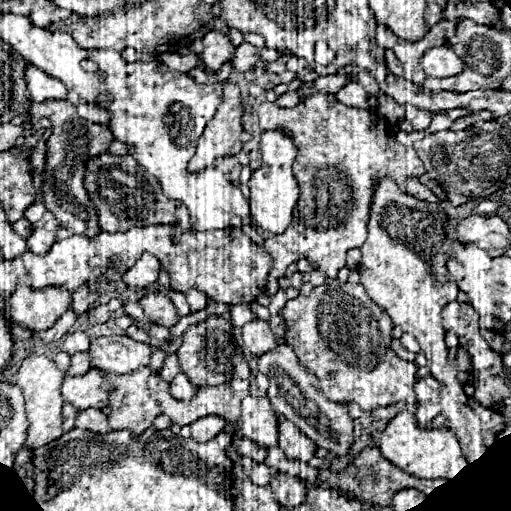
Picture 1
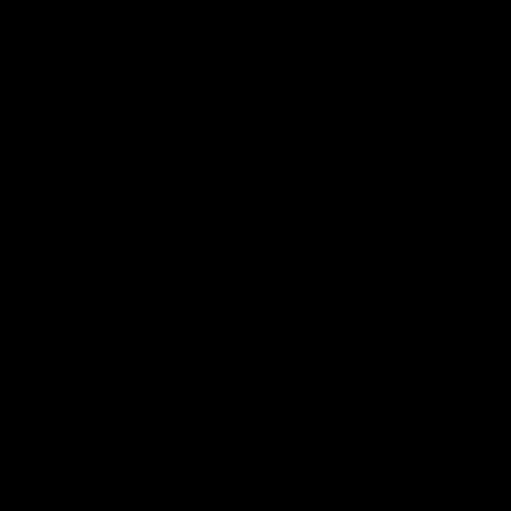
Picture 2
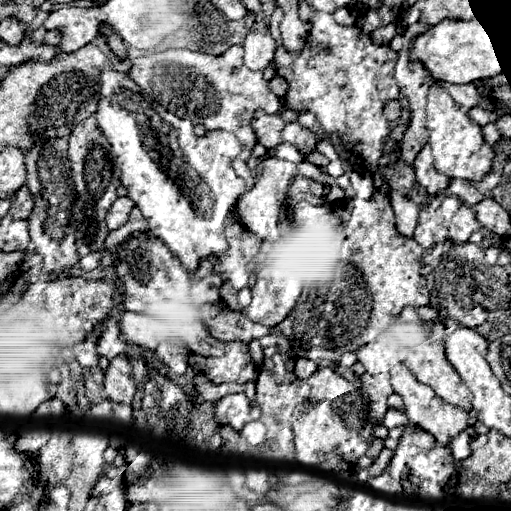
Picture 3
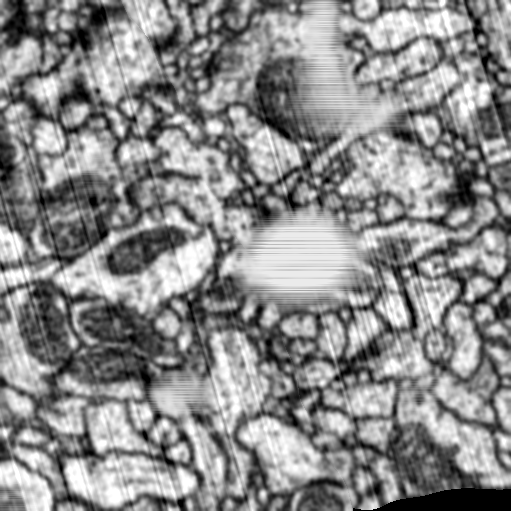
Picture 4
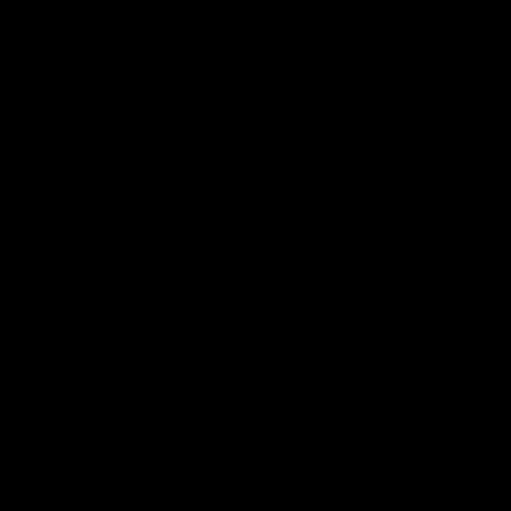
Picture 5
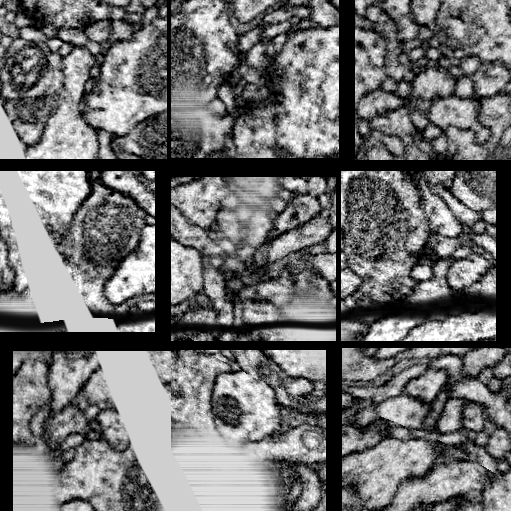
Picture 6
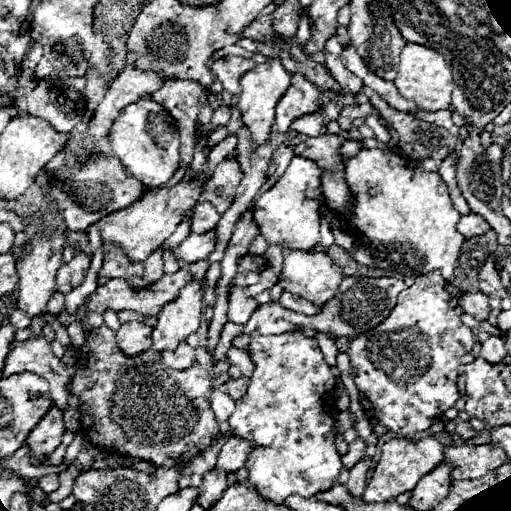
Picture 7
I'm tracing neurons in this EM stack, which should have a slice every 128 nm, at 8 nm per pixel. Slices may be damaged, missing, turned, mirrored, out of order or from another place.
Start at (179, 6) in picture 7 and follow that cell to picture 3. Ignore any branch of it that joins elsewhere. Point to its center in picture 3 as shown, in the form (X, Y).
(219, 93)

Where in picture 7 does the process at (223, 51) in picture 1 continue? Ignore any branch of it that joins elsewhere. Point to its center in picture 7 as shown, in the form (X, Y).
(228, 70)

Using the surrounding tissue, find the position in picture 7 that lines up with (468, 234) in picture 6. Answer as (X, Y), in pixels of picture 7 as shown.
(74, 458)

